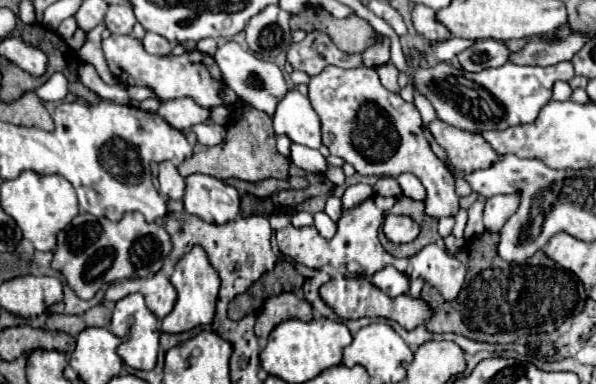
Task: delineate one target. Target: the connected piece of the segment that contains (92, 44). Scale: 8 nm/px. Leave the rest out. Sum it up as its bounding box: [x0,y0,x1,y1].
[75,24,117,84]

